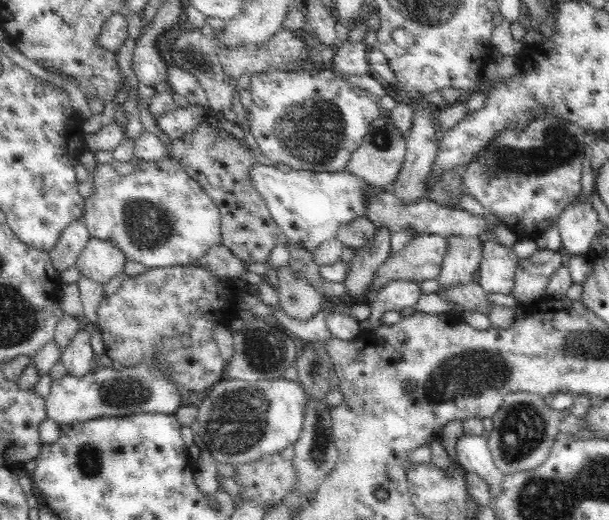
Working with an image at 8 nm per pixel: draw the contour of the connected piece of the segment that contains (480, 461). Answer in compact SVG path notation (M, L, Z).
M463 434L456 442L458 463L467 473L477 473L489 483L491 501L500 491L503 474L494 463L487 439L473 434Z

